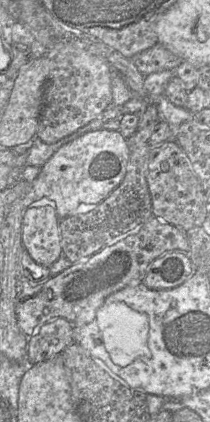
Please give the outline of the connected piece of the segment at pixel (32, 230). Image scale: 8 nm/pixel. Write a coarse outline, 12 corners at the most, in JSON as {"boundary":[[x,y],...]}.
{"boundary":[[50,199],[23,214],[23,247],[49,268],[63,255]]}

